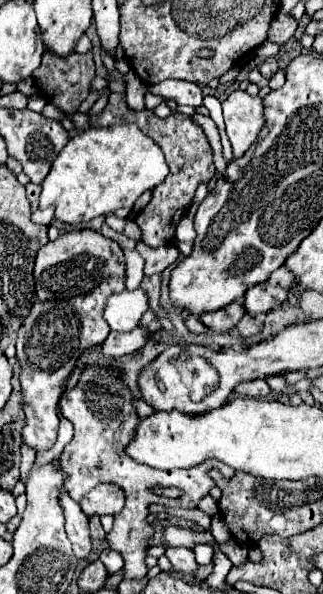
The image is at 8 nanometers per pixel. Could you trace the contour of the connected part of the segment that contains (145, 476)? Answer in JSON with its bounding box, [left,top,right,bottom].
[60,364,234,578]

